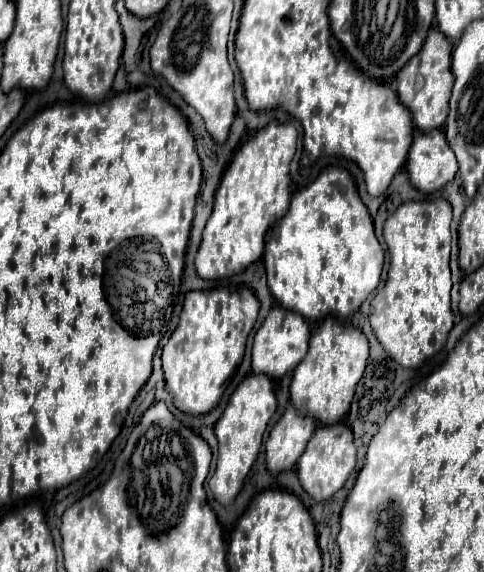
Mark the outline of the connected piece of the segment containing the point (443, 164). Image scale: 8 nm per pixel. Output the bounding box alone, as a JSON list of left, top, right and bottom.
[406,130,458,194]

